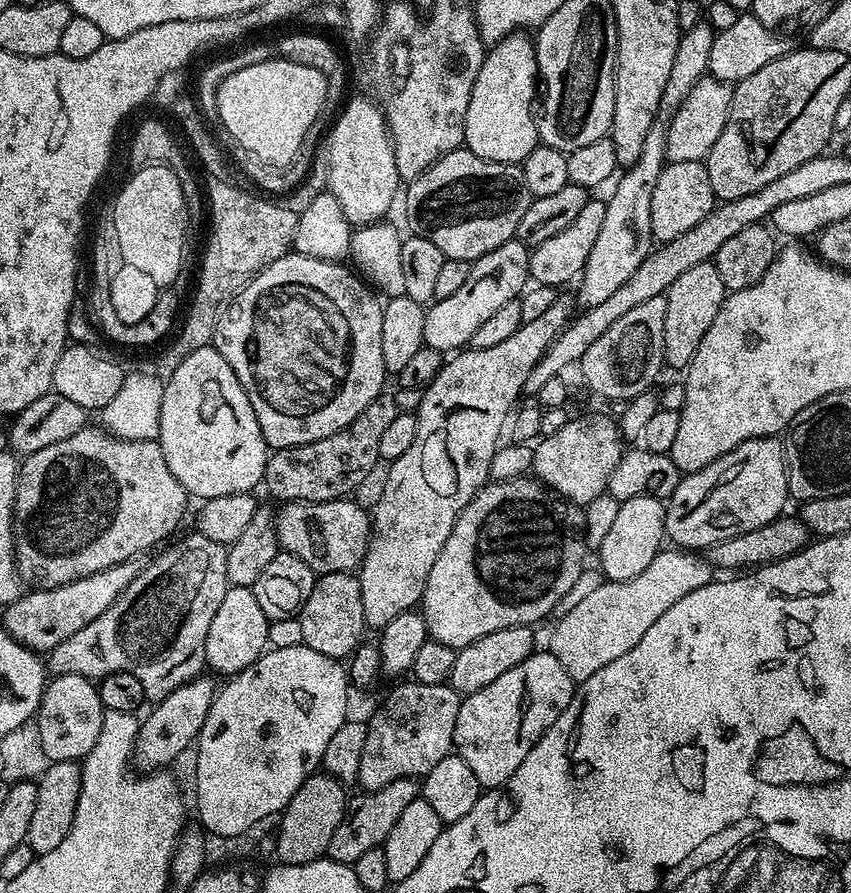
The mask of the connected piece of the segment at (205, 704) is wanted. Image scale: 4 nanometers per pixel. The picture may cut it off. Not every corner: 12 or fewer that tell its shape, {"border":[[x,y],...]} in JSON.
{"border":[[204,674],[139,721],[137,769],[167,769],[195,745],[218,691]]}

